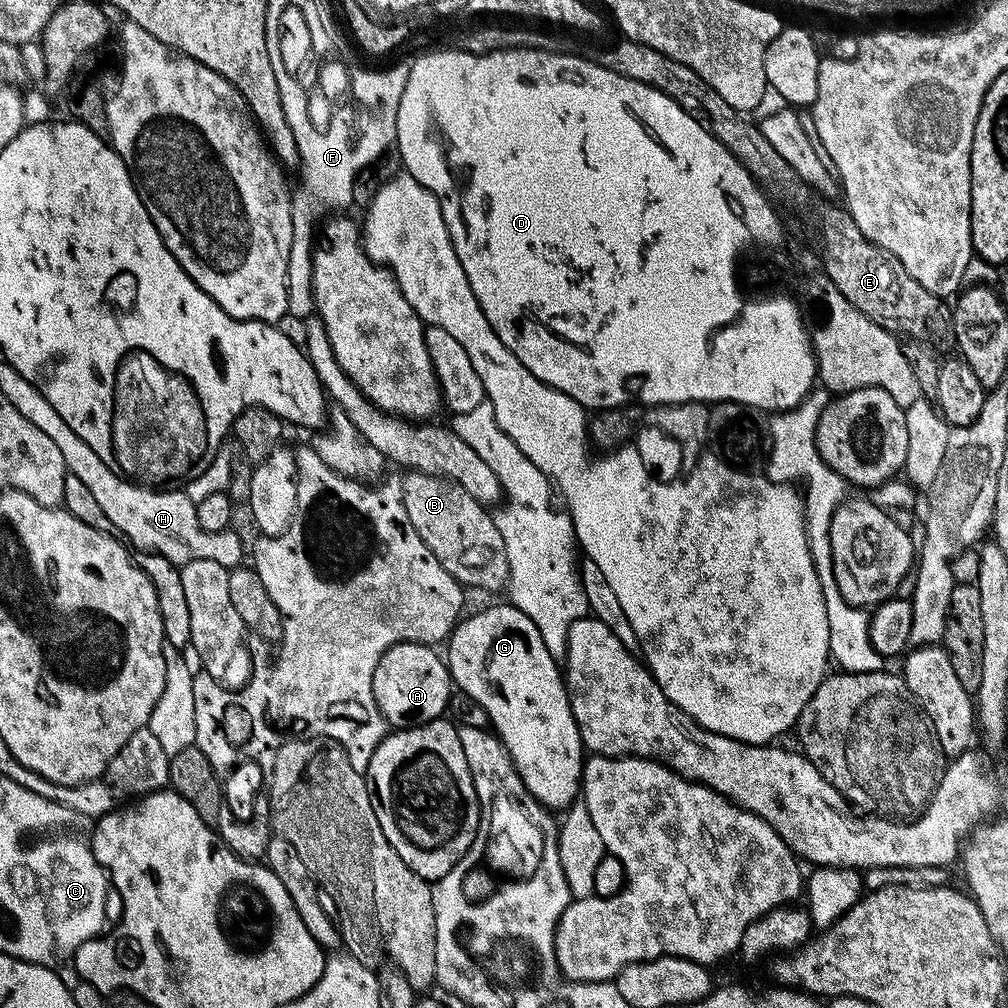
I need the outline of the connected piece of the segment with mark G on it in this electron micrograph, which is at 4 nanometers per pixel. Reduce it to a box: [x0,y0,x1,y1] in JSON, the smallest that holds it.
[446,603,586,810]

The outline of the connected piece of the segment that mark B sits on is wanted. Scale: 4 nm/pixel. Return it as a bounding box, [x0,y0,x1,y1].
[402,470,508,592]

